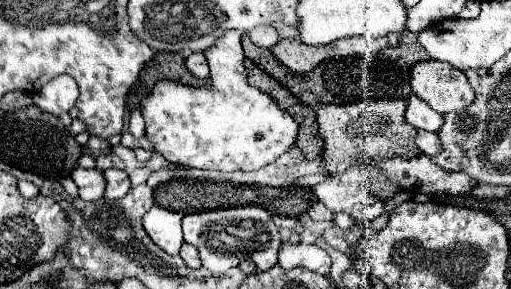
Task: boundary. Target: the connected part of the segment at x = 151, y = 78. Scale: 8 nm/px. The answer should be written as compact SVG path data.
M156 52L156 56L152 58L152 64L144 66L140 80L134 84L134 88L130 92L130 104L136 104L144 96L148 96L150 90L154 88L154 84L164 80L164 78L178 80L178 82L188 84L188 86L210 86L210 80L200 80L188 72L184 58L180 54Z

